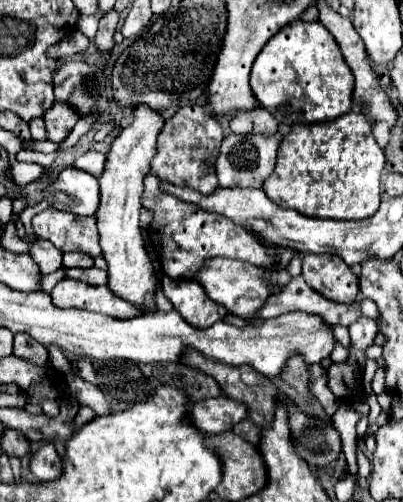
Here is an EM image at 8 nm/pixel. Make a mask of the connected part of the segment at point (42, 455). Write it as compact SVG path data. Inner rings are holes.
M42 445L30 459L30 471L40 481L54 481L62 473L62 461L54 445Z

